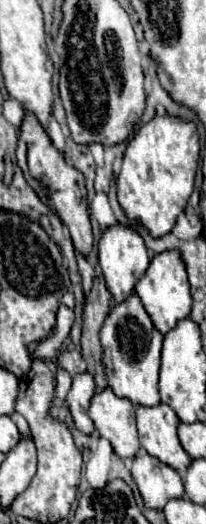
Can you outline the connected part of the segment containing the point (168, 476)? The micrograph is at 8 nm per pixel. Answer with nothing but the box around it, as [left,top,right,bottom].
[131,452,183,508]

